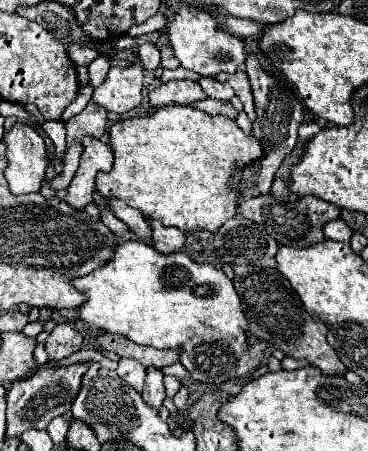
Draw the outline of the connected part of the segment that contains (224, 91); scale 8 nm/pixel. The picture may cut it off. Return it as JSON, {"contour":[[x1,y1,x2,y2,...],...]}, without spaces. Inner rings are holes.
{"contour":[[201,77,201,79,199,79,199,85,201,85,201,89,205,91,205,95,211,97,211,99,229,101,229,99,235,95,233,89,231,89,227,83,219,83,215,77]]}

